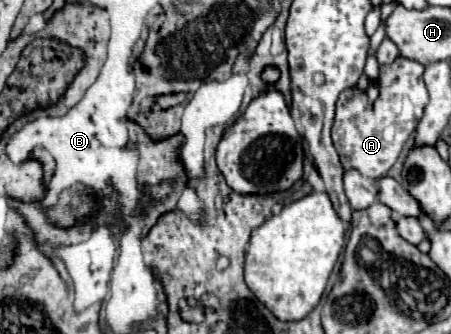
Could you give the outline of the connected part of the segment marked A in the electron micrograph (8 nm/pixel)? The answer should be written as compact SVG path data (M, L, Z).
M398 56L392 64L380 66L380 96L374 106L368 104L366 92L358 90L356 86L340 94L336 104L336 120L332 126L332 140L344 170L356 168L372 180L386 176L386 172L400 156L406 140L416 130L424 106L428 104L428 90L424 86L422 74L424 66L420 62Z

